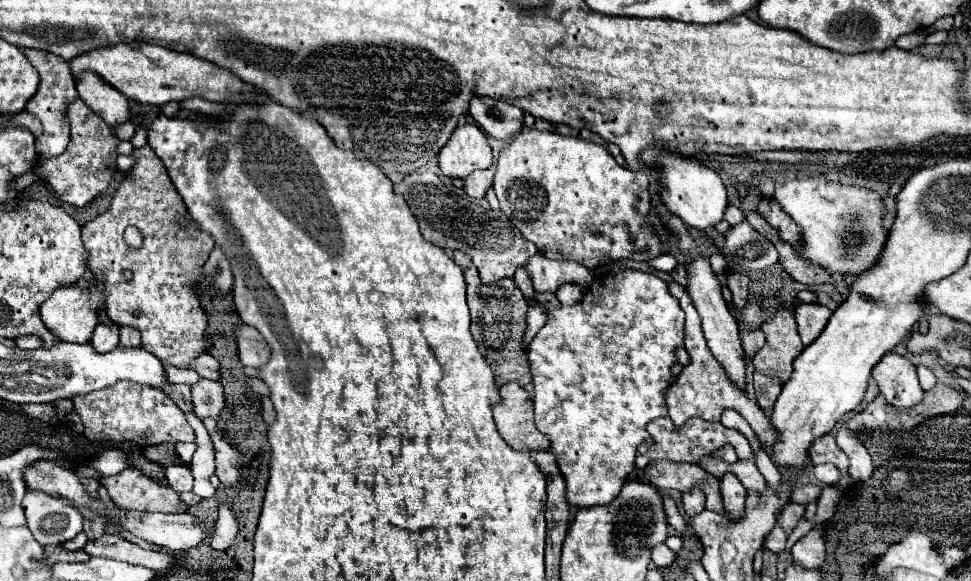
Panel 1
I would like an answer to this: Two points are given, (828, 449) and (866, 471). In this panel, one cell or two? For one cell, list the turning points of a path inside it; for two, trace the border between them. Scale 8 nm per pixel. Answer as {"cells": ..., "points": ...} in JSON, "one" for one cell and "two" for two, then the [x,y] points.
{"cells":"two","points":[[834,433],[836,443],[838,443],[838,445],[846,452],[846,455],[848,455],[849,457],[849,474]]}

